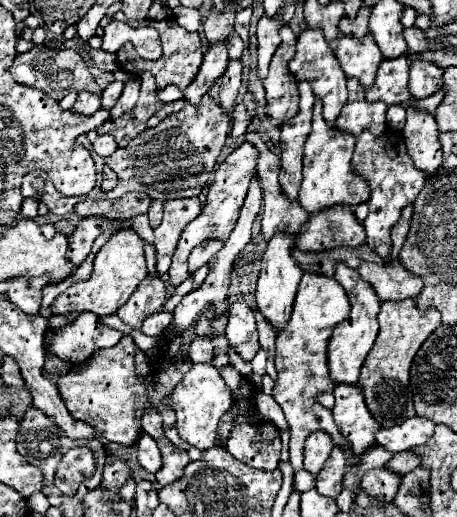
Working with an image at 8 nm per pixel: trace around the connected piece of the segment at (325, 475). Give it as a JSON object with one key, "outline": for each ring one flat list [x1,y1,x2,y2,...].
{"outline":[[334,446,330,458,326,460,326,464,322,466,322,470,316,476,316,490,324,496,336,498,342,488,344,468,346,468,346,456,338,446]]}

